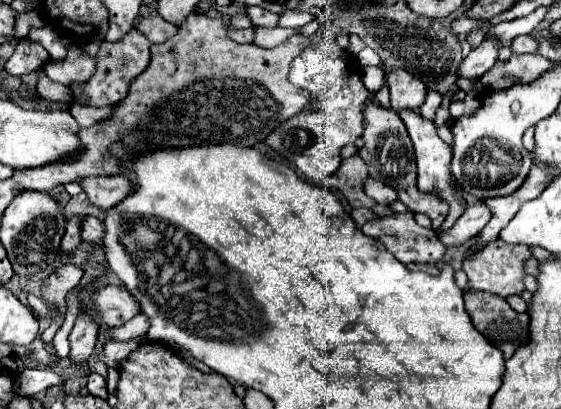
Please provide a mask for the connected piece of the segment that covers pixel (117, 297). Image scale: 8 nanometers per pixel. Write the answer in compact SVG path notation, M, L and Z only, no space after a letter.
M101 285L91 291L91 301L103 323L109 327L119 327L139 313L139 305L133 295L113 285Z

